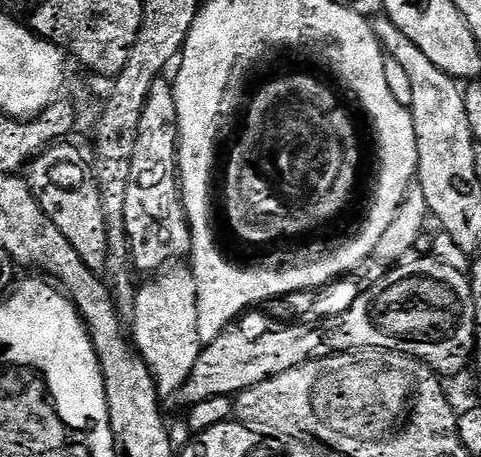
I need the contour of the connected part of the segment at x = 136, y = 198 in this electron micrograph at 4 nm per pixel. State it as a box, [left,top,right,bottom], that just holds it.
[125,79,191,273]

